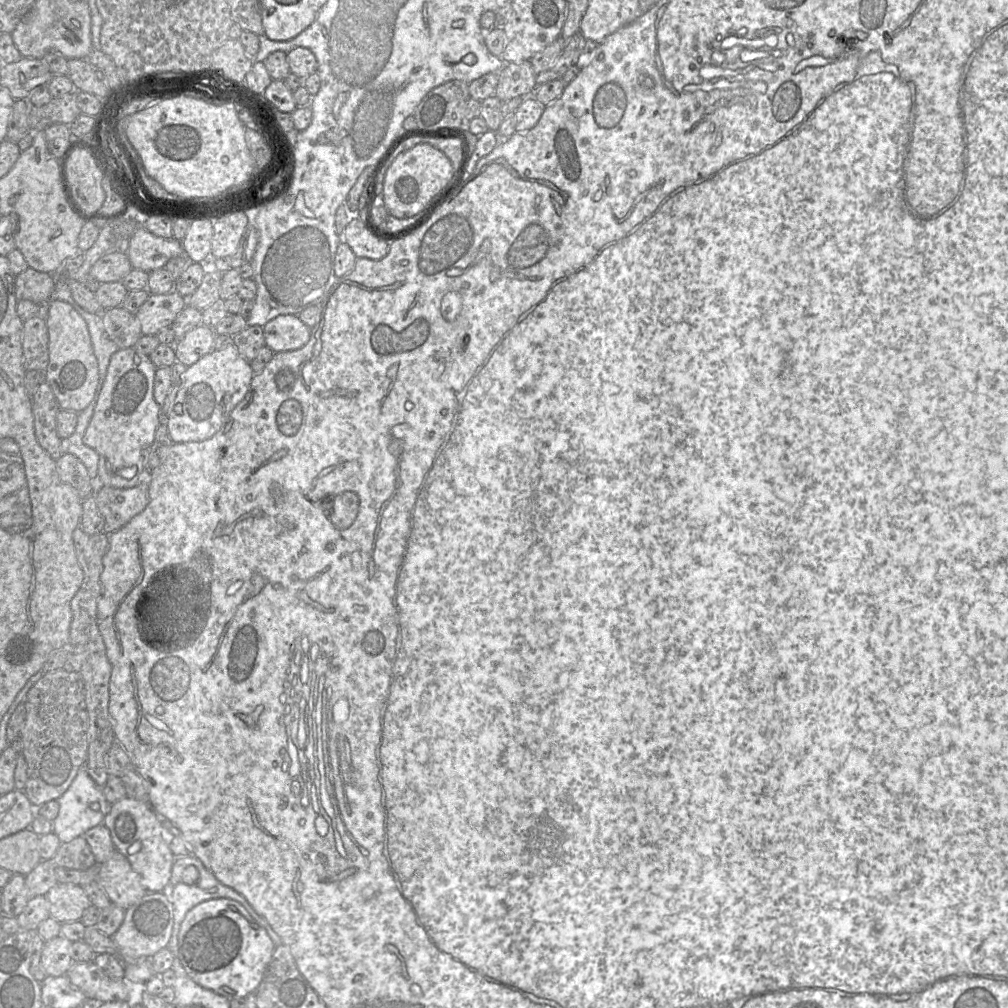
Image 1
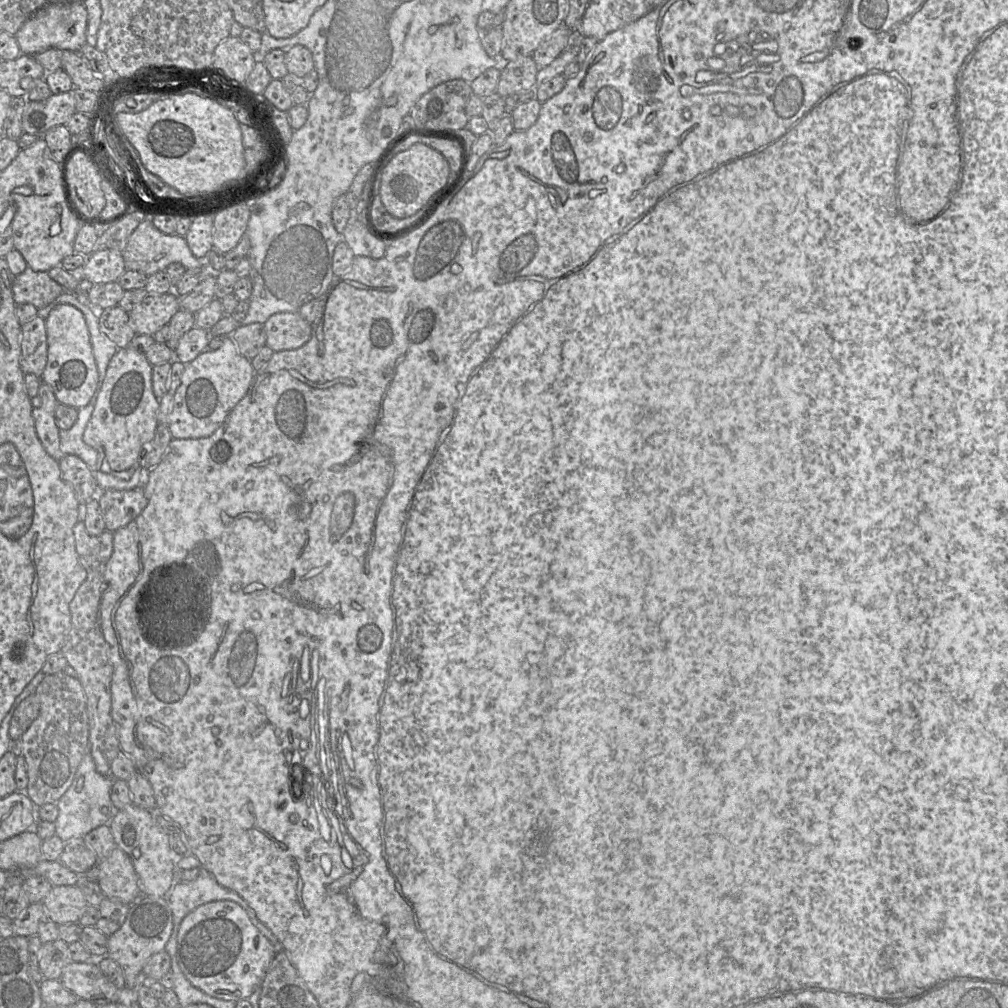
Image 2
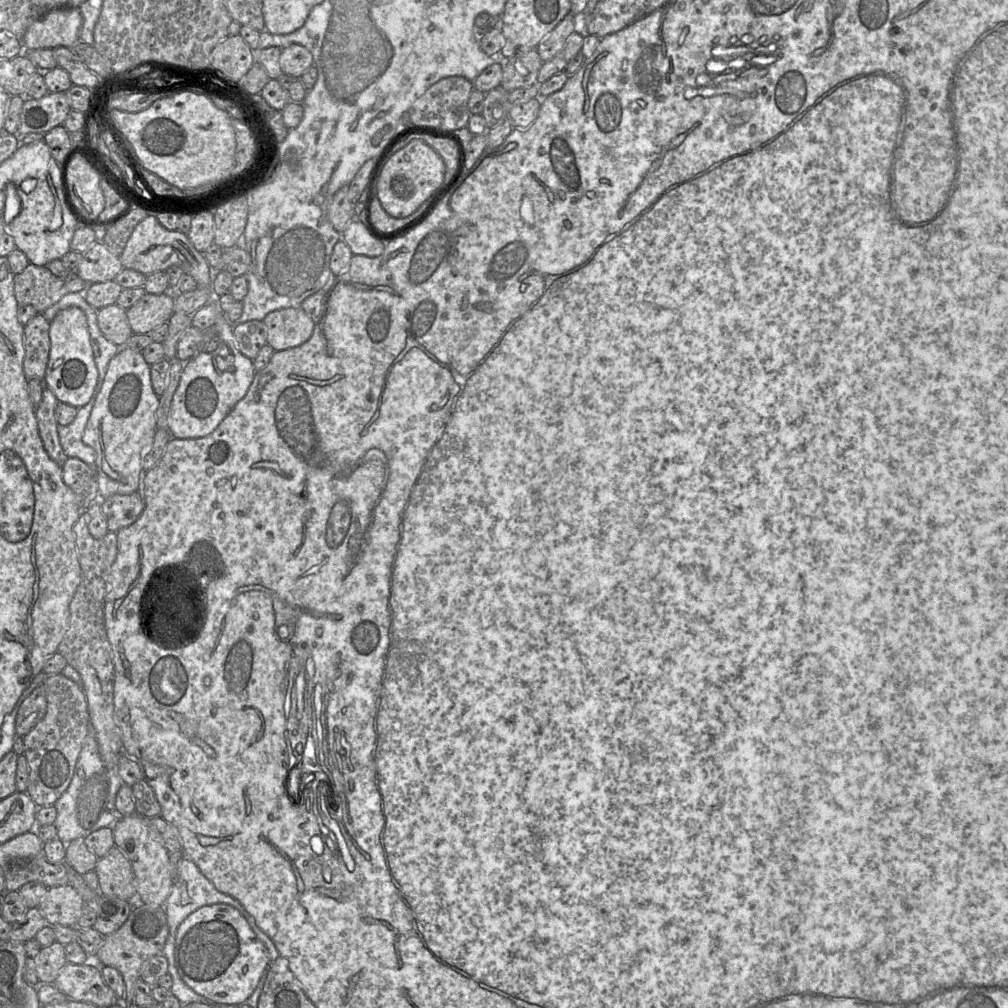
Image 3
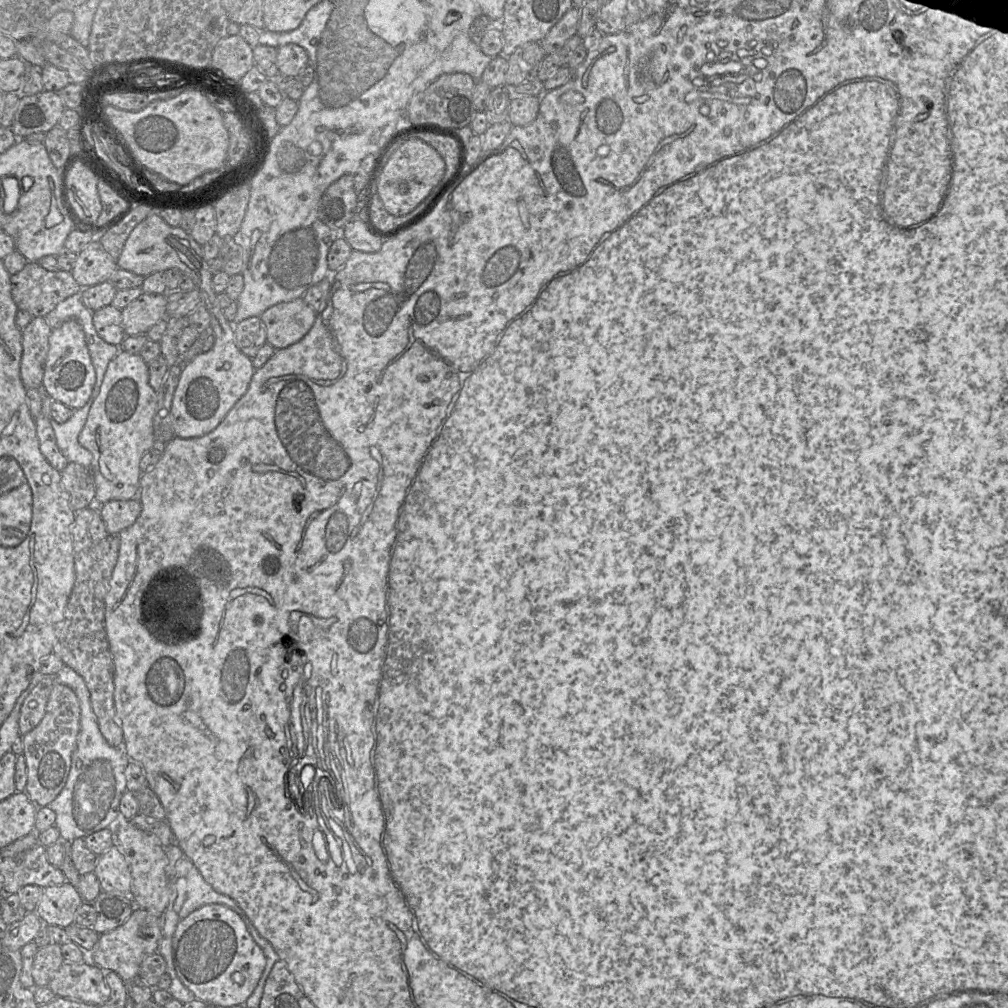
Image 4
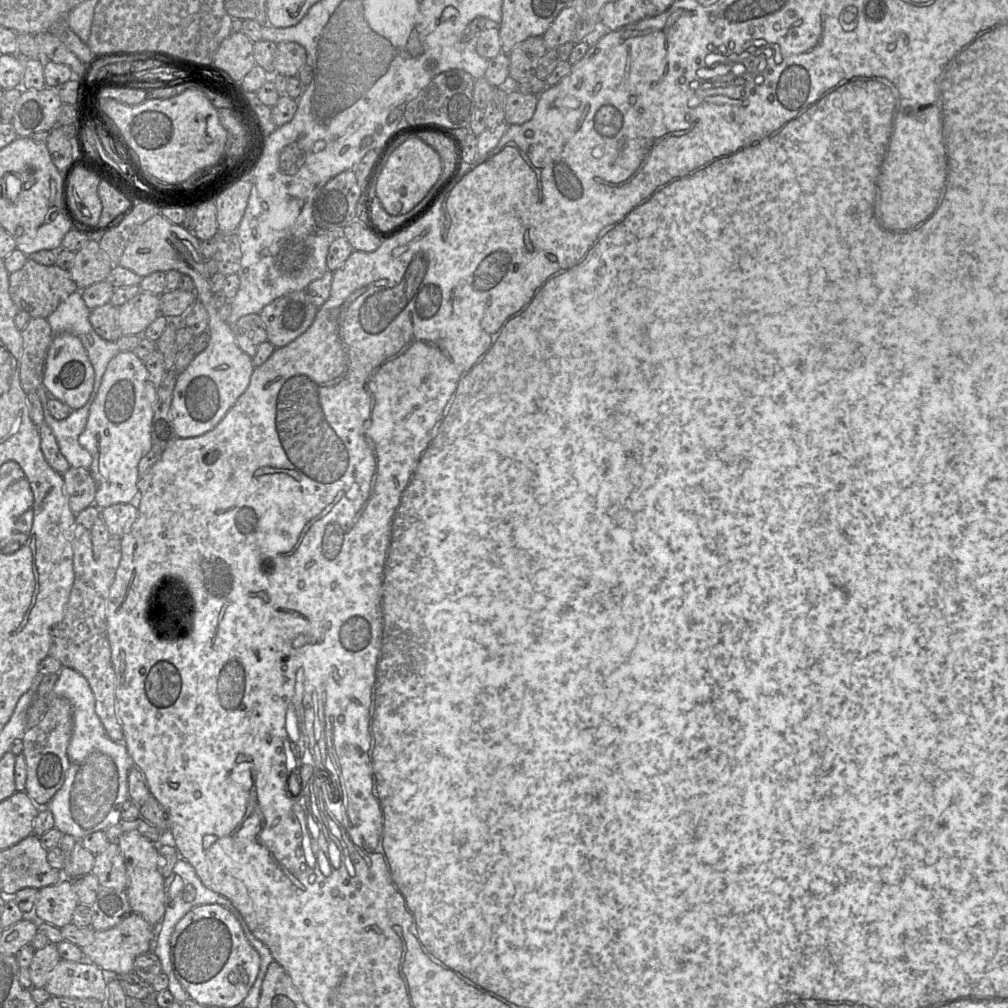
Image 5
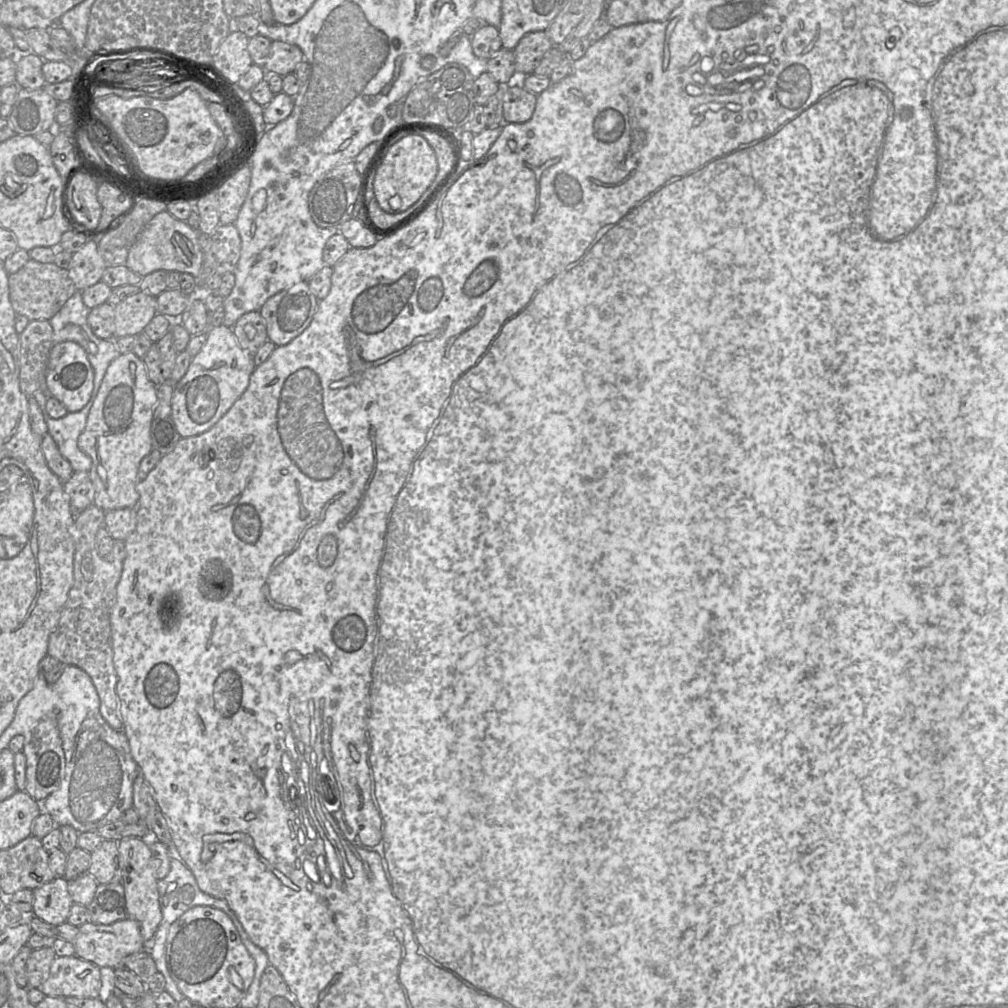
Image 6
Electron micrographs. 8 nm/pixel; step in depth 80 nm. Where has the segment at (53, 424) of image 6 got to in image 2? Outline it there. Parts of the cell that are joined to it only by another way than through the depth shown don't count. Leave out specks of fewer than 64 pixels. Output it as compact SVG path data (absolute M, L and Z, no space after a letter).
M92 397L90 402L78 409L78 417L73 426L68 430L60 430L60 449L64 455L79 457L90 470L96 468L98 453L83 441L83 434L92 415L97 397Z

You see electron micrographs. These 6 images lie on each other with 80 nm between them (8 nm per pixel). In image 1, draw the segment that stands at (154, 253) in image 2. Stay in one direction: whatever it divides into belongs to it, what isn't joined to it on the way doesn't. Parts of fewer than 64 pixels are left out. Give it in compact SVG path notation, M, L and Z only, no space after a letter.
M143 226L137 228L123 248L133 269L149 273L163 268L170 259L184 255L181 241L156 236Z

